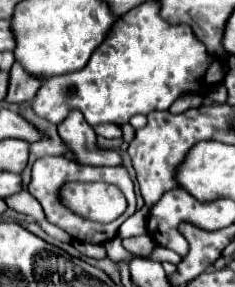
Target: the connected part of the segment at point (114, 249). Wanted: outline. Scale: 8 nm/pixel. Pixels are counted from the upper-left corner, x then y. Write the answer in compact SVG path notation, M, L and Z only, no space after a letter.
M115 237L111 241L107 241L107 243L104 243L109 259L111 259L114 262L118 262L120 260L125 260L129 262L131 259L138 257L137 255L129 253L122 246L121 242L122 239L120 237Z

